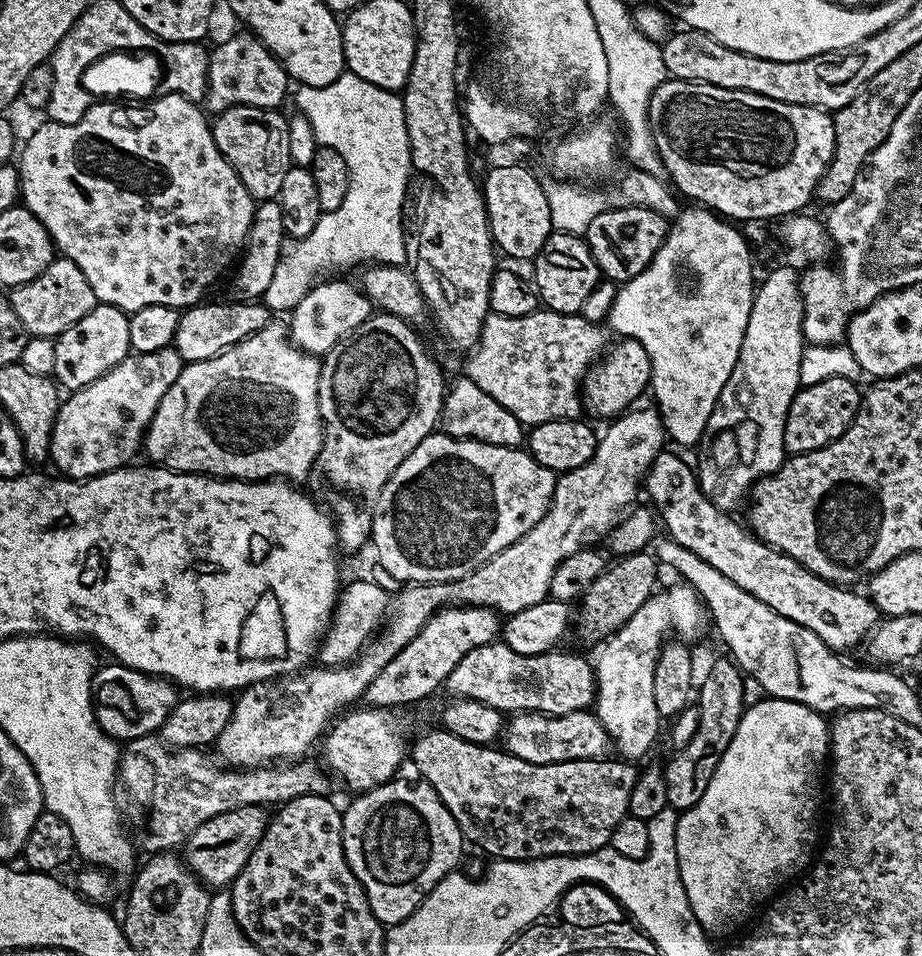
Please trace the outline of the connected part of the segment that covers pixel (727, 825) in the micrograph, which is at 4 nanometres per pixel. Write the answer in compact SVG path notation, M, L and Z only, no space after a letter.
M763 699L757 704L749 703L745 707L744 717L738 722L738 730L730 742L730 746L726 746L726 754L722 754L722 758L714 770L714 778L710 778L710 786L706 786L706 794L702 794L702 798L694 807L681 811L679 813L680 821L675 821L674 824L674 854L678 858L682 886L686 890L686 898L694 910L694 918L698 918L705 933L712 938L724 936L727 932L742 927L752 916L751 908L756 908L759 904L764 903L767 905L781 889L795 881L792 879L796 875L797 879L813 863L814 853L818 848L818 840L816 844L816 768L822 767L823 764L825 767L830 756L829 721L821 713L807 708L806 705L799 704L797 701Z

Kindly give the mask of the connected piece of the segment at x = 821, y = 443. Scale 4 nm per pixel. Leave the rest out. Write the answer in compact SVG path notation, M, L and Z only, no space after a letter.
M834 376L818 382L817 385L801 387L786 418L784 427L784 451L788 454L803 454L826 447L856 421L856 413L862 407L862 392L858 384L846 378Z

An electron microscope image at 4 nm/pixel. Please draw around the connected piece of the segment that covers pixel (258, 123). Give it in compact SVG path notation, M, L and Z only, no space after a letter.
M234 106L219 113L211 121L218 150L240 176L248 193L260 202L271 196L272 199L279 197L282 178L286 178L286 170L294 164L290 154L289 121L282 113L271 108Z

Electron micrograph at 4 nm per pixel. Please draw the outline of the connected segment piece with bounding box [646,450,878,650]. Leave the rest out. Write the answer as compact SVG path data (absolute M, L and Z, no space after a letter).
M665 450L657 456L647 477L647 484L648 496L653 504L651 507L663 531L674 542L693 551L714 566L714 570L720 570L730 578L730 582L770 606L770 610L812 630L826 646L835 650L852 648L877 627L878 609L867 595L859 596L852 592L856 590L823 580L786 553L770 547L763 540L757 540L743 523L740 525L738 521L731 520L728 517L731 515L725 509L708 500L707 494L700 489L693 465L691 468L671 450Z

